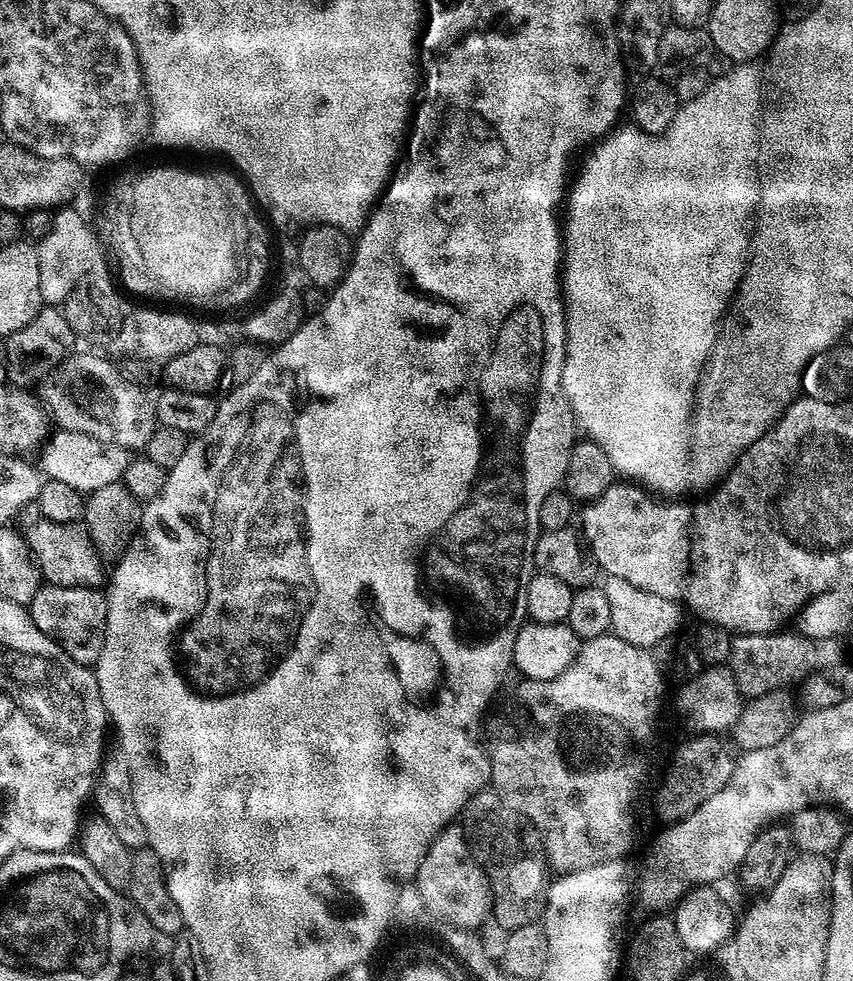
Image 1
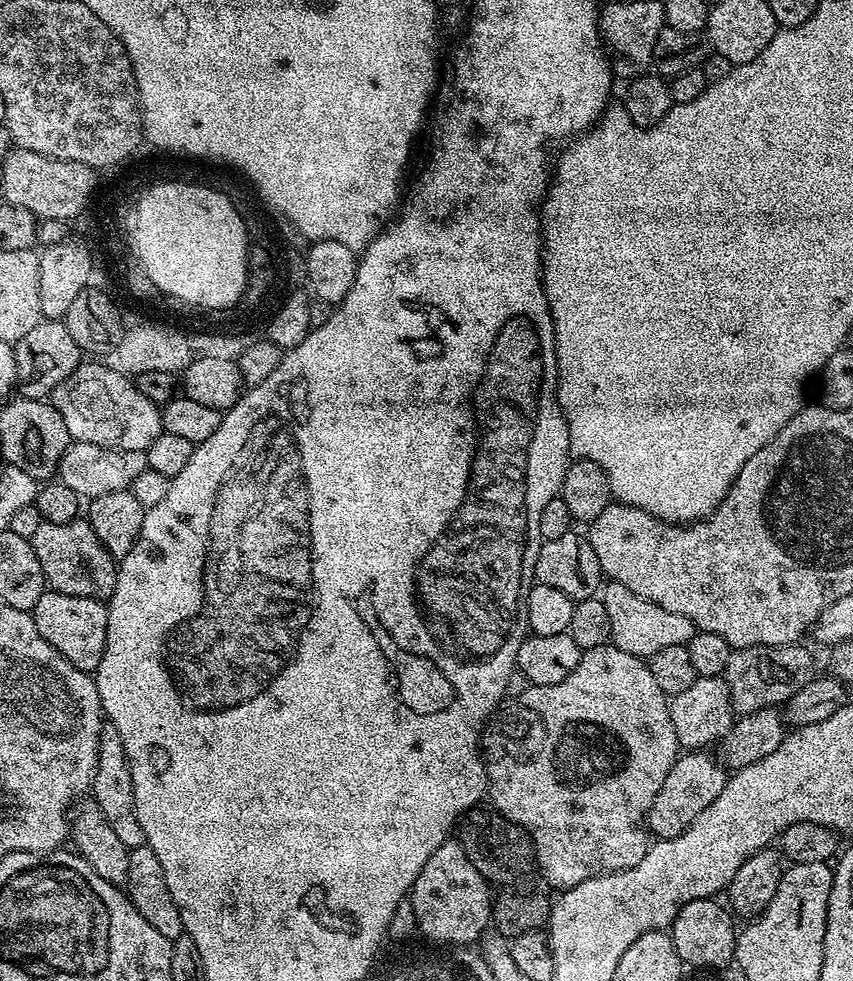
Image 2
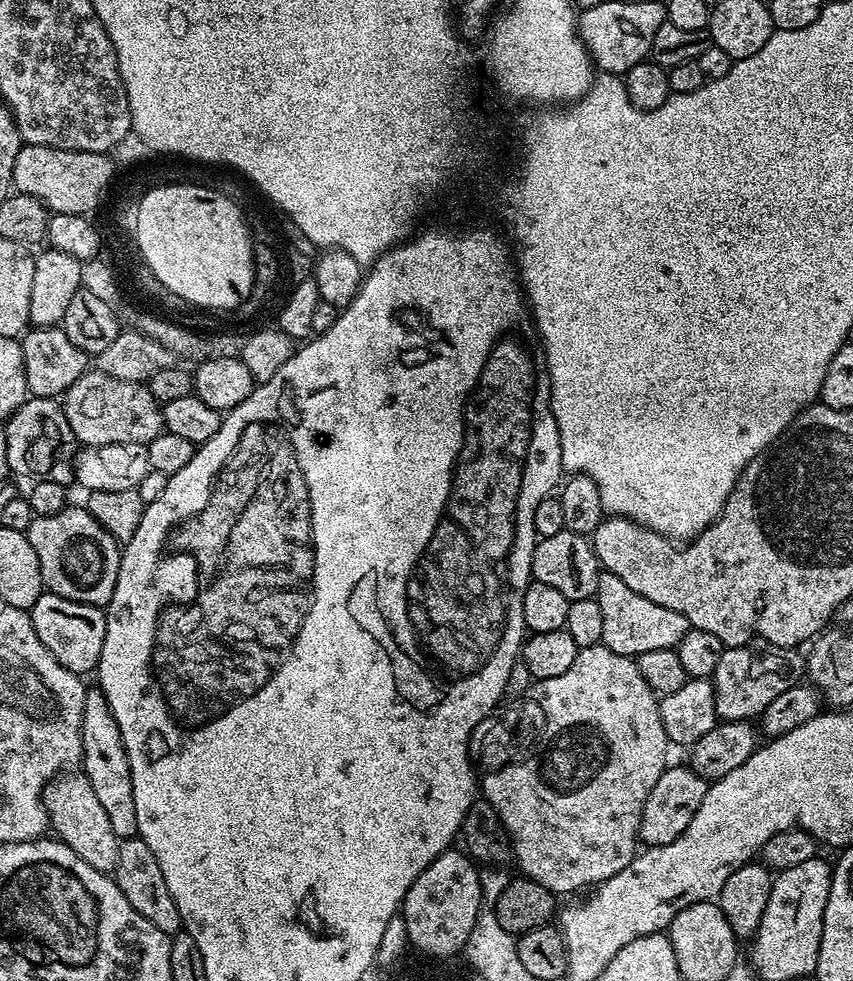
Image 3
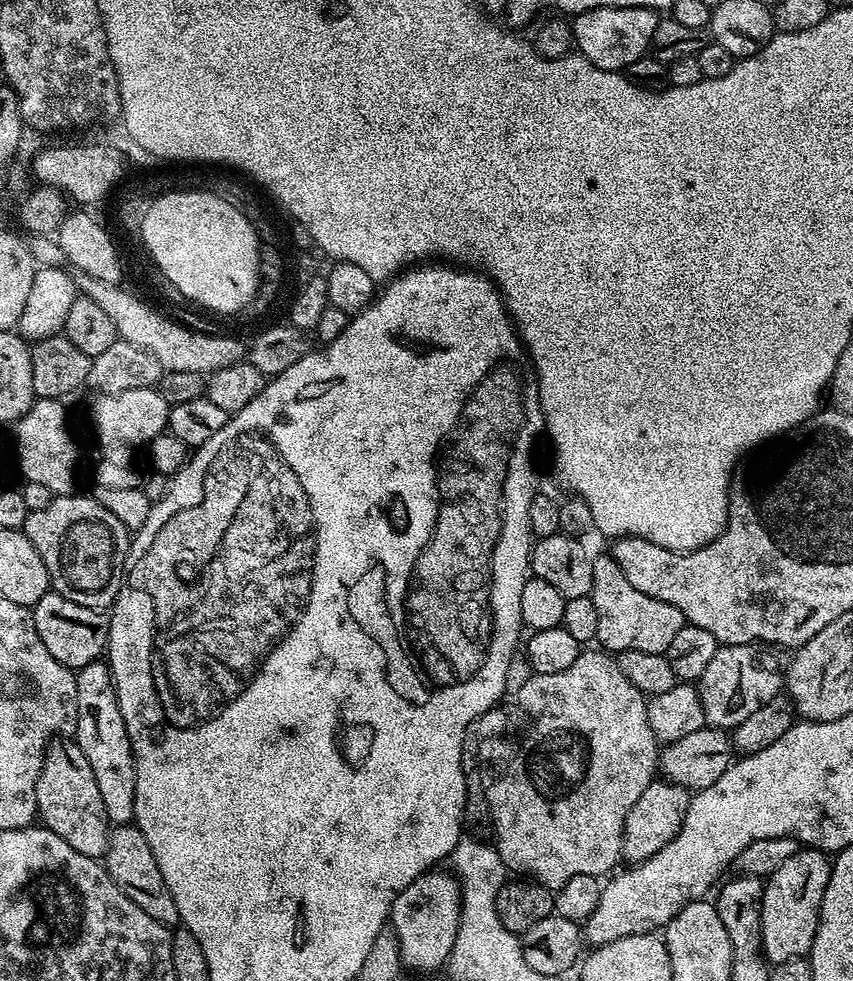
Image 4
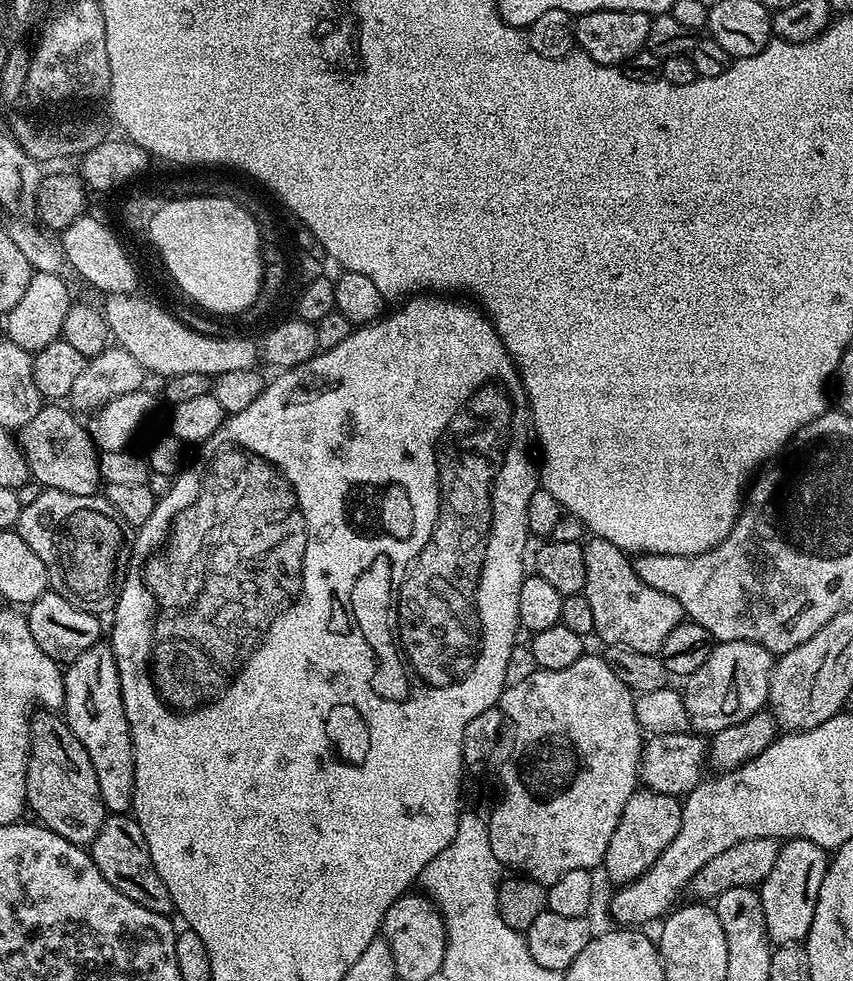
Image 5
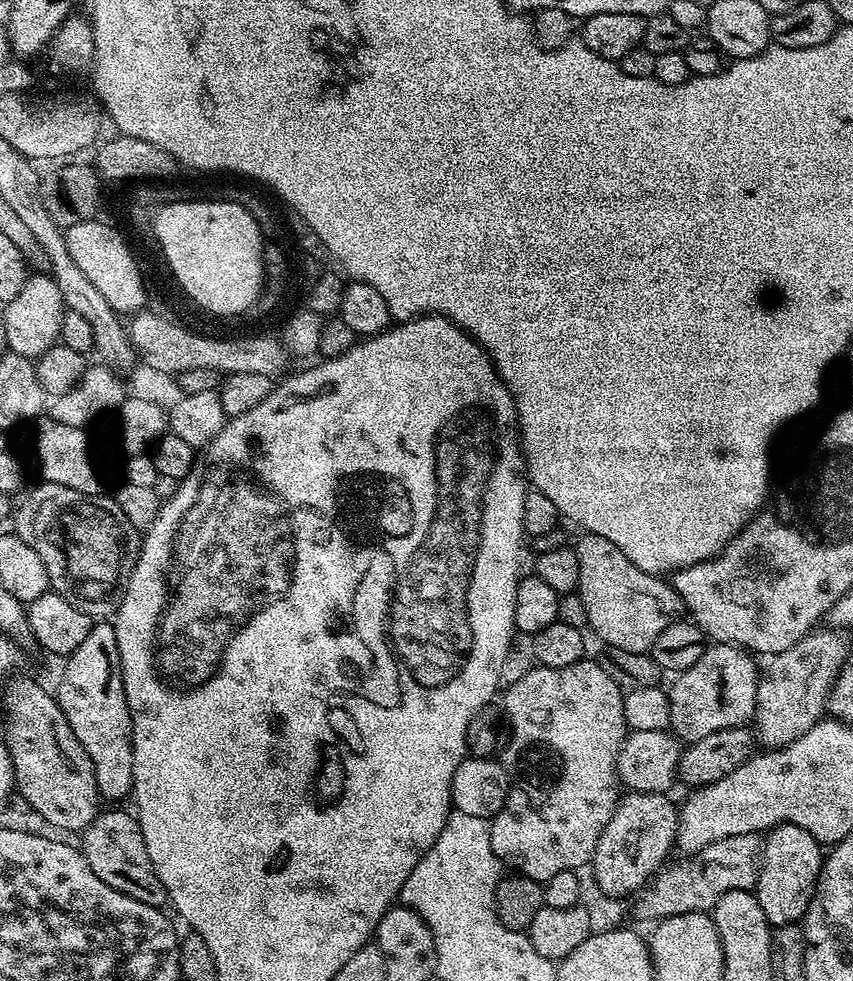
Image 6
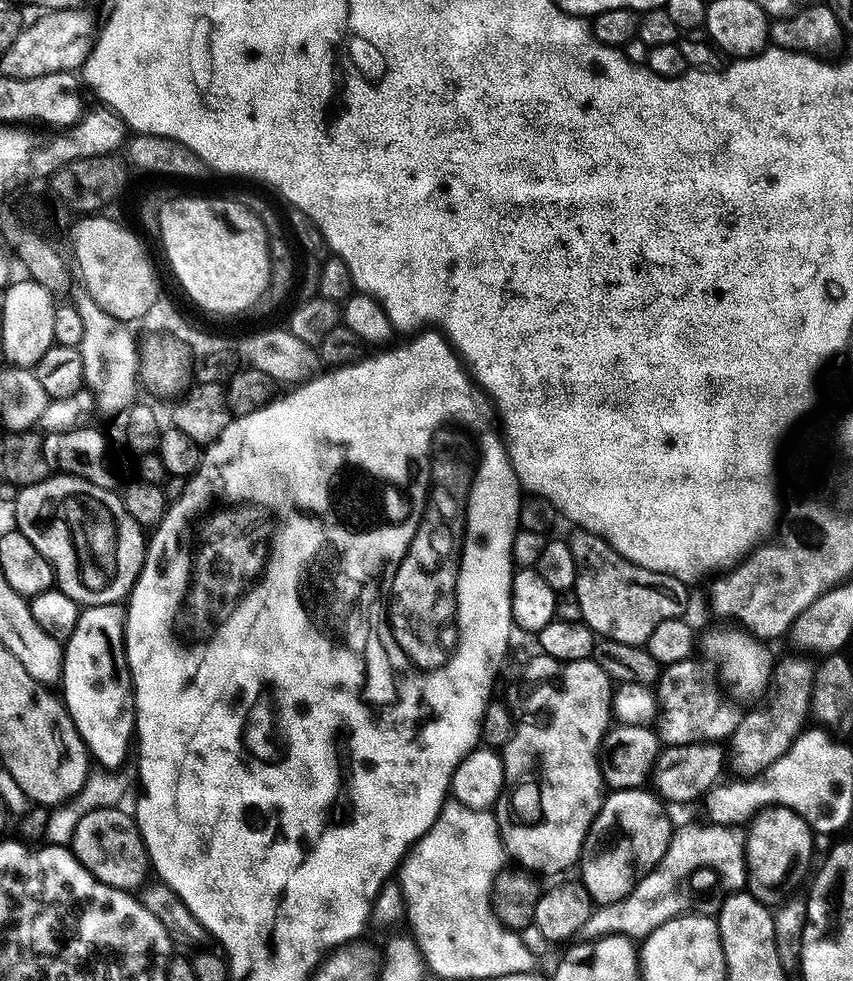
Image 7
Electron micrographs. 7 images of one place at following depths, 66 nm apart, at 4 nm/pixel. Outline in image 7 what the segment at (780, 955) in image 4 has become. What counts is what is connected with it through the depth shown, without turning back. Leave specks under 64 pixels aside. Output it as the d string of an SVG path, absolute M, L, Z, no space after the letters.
M779 806L760 809L747 825L744 836L744 857L748 863L747 891L763 904L779 905L785 895L780 884L786 883L792 872L800 876L807 870L812 860L812 839L812 828L794 810Z

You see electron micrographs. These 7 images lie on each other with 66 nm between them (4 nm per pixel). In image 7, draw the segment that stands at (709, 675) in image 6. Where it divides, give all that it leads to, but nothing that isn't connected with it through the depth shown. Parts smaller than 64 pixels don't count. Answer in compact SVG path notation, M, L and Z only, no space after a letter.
M690 659L667 665L654 685L658 709L654 728L665 745L724 742L740 724L741 709L736 709L739 707L723 691L715 692L704 681L696 663Z

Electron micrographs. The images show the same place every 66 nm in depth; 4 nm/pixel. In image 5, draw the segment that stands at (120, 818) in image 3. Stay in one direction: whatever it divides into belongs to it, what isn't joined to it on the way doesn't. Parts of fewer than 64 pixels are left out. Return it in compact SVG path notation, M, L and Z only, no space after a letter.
M111 643L90 646L67 665L62 710L68 728L90 756L105 809L112 814L127 813L132 806L134 784L132 735L122 706L121 682Z

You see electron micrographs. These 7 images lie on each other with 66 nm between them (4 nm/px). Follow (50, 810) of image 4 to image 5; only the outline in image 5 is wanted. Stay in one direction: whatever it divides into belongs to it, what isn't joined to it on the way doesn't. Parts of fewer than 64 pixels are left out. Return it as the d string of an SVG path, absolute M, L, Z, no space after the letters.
M40 710L28 725L28 769L26 770L27 807L35 819L71 844L91 845L106 819L106 809L99 796L98 779L90 756L82 742L68 728L63 715Z

